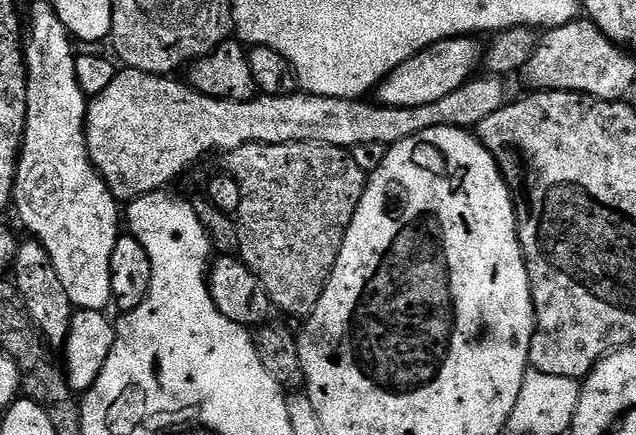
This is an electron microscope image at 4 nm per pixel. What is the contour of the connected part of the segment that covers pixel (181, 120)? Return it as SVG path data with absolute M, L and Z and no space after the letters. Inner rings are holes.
M121 69L114 76L106 92L95 95L88 103L89 118L84 121L84 135L88 145L88 155L96 170L104 178L104 183L117 200L141 198L143 194L154 194L165 189L167 182L172 182L187 166L192 166L203 154L212 149L227 152L242 148L246 144L286 144L287 142L321 142L345 148L366 146L369 148L387 148L398 144L426 128L457 126L459 130L468 130L482 124L486 116L498 112L498 108L508 105L510 95L508 86L500 76L473 76L462 88L434 100L434 104L418 104L418 108L392 108L382 106L375 100L358 98L335 98L318 96L307 92L270 96L257 96L245 102L229 102L227 98L211 98L200 94L183 81L175 82L172 76L147 74L141 70Z

